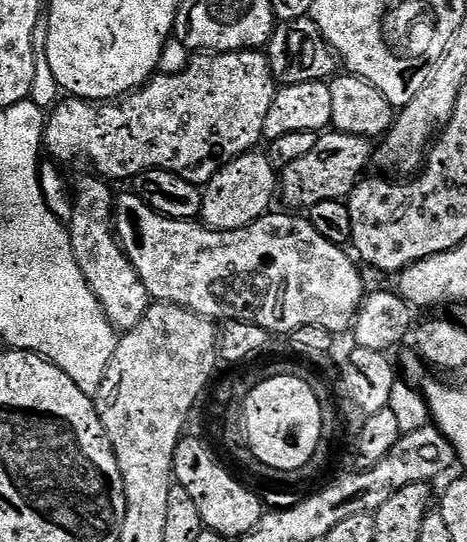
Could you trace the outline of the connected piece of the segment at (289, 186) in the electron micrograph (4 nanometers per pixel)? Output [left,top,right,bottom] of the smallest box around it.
[282,132,374,208]

